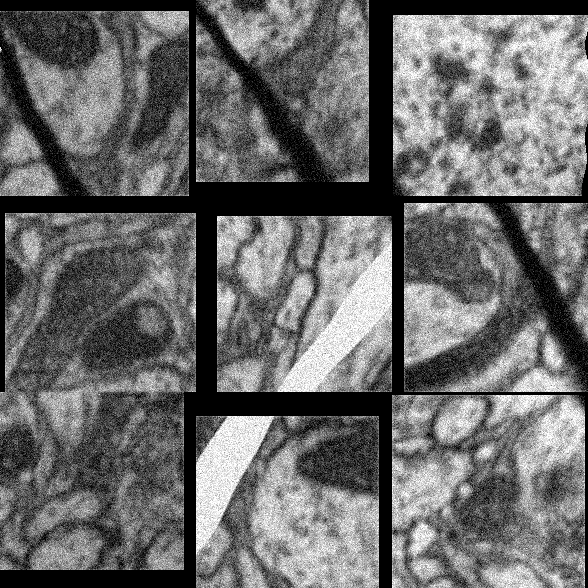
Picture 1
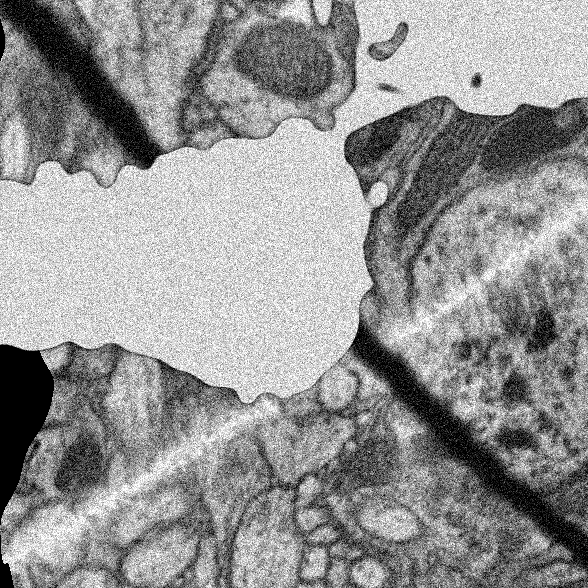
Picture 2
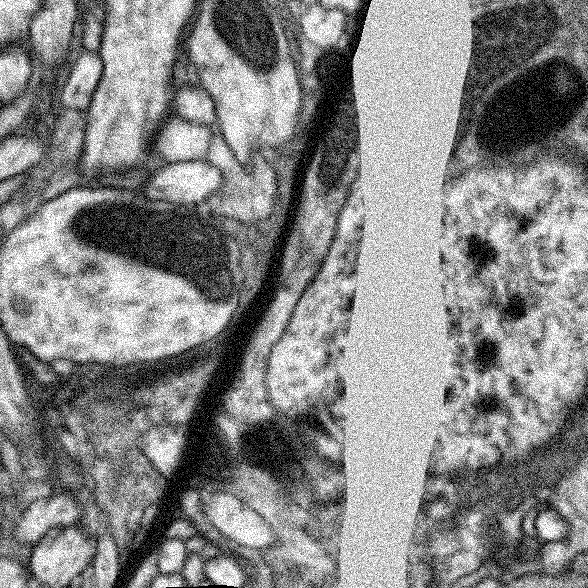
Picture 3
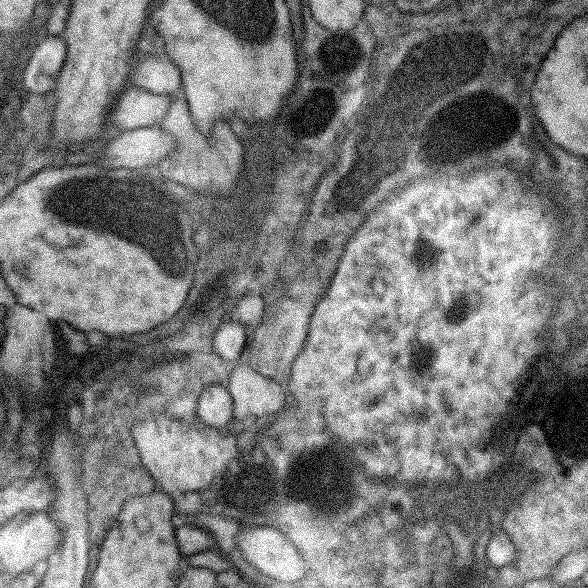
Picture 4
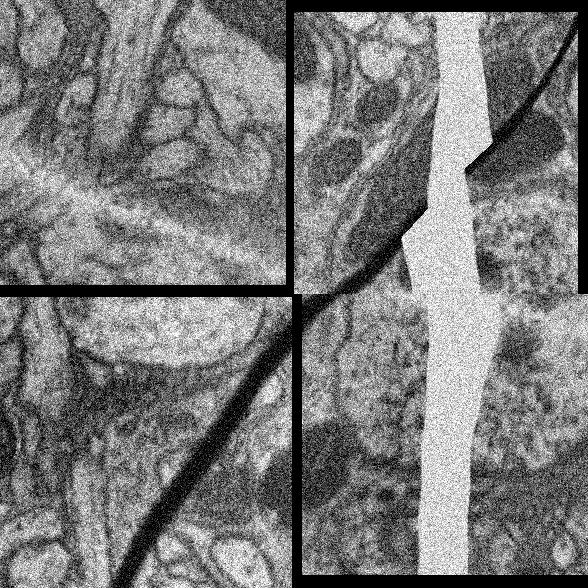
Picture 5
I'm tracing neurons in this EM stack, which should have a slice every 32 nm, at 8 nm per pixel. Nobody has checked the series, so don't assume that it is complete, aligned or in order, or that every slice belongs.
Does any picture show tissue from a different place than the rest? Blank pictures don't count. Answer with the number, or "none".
none

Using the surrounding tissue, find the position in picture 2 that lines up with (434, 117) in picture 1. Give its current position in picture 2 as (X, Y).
(491, 310)

